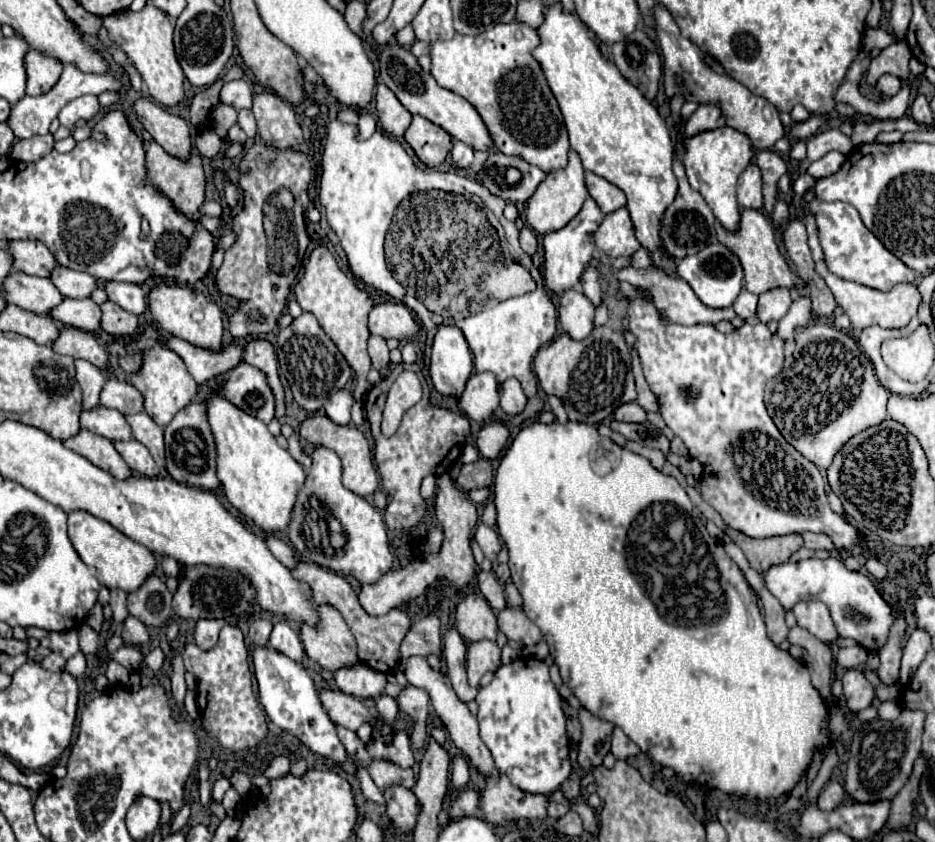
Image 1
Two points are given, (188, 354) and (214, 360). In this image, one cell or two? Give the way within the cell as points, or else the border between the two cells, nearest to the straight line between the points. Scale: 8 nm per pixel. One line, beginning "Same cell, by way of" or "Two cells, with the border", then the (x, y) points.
Same cell, by way of (200, 359)

